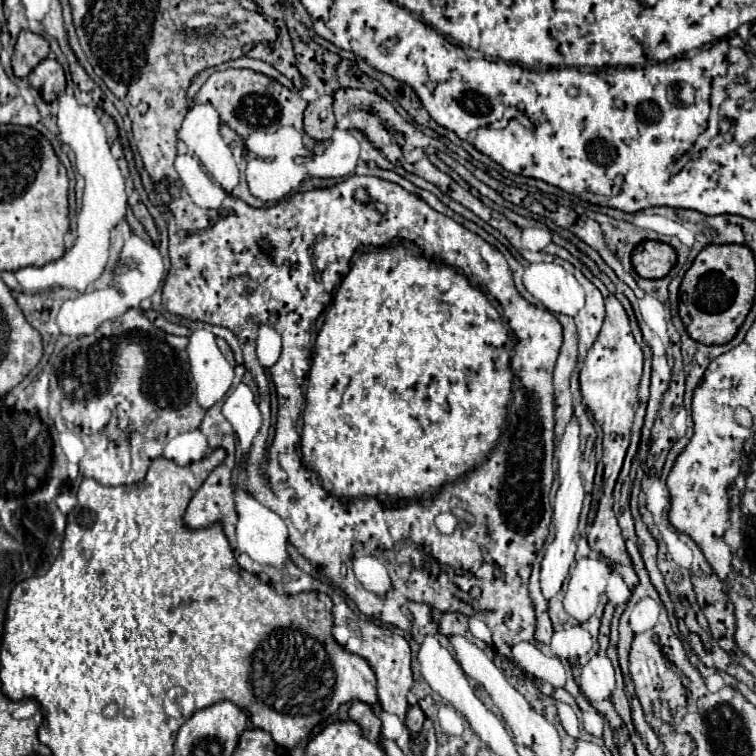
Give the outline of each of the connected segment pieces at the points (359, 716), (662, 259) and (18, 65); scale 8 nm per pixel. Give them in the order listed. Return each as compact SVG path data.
M354 701L350 711L348 711L350 719L356 721L364 733L366 739L370 741L378 741L380 739L380 731L382 731L382 721L380 717L374 713L374 709L362 701Z
M658 241L640 243L632 253L632 265L644 279L662 279L676 263L676 251Z
M22 31L14 55L12 55L12 69L16 77L28 77L28 73L48 57L50 45L42 35L36 35L32 31Z

